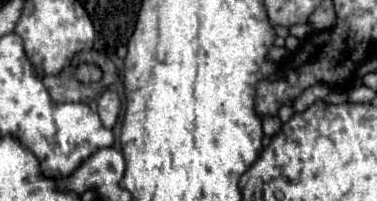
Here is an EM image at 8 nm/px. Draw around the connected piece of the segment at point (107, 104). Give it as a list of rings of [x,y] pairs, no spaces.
[[[105,89],[97,101],[97,113],[103,121],[103,125],[107,129],[113,127],[113,123],[117,121],[117,115],[119,115],[119,107],[121,107],[121,101],[119,101],[119,95],[111,89]]]

